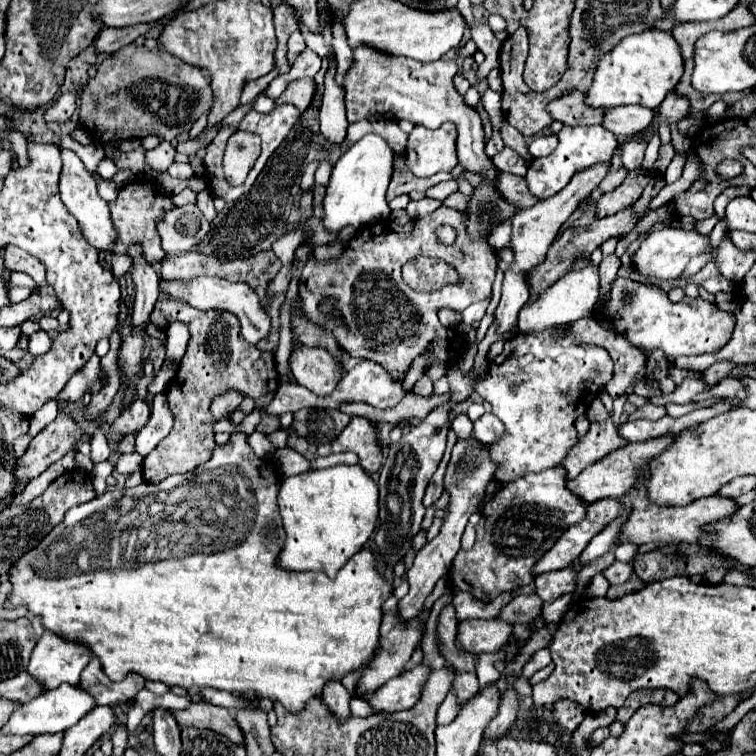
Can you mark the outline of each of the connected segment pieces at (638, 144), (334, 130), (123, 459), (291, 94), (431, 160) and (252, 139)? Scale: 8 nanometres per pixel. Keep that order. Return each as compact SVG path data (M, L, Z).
M647 127L647 131L645 131L645 141L627 141L627 143L621 145L621 151L623 151L623 153L621 153L621 159L623 159L625 169L633 171L633 169L639 169L639 167L641 167L643 151L645 151L647 141L651 139L651 135L653 135L653 131L651 131L651 127Z
M335 61L331 71L325 77L325 93L321 103L321 133L329 145L341 145L347 137L347 119L345 119L345 91L335 83Z
M131 453L131 455L121 455L115 469L121 473L121 475L131 475L133 471L139 471L141 469L141 457L137 453Z
M297 79L287 85L283 95L277 99L277 107L283 103L293 103L299 111L305 111L313 99L315 81L313 79Z
M443 123L439 129L415 125L405 149L405 163L417 177L431 177L439 171L457 167L457 129L453 123Z
M237 131L227 142L223 171L231 185L241 185L261 153L261 140L256 134Z

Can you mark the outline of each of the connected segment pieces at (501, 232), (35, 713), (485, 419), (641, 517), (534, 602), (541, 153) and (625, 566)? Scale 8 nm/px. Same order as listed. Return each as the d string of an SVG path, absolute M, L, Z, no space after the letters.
M503 221L503 225L497 225L491 229L491 233L487 235L487 243L495 251L501 251L503 247L507 247L507 237L511 237L511 223Z
M61 685L57 689L41 693L39 697L35 697L29 703L23 703L9 717L9 721L3 725L3 733L5 735L45 735L45 733L53 735L53 733L63 733L65 729L75 725L75 721L79 721L79 717L83 717L83 713L87 713L87 709L91 709L91 707L95 707L95 701L91 701L91 697L87 697L87 693L83 693L79 687Z
M485 413L473 423L471 435L483 445L491 445L499 439L499 433L503 433L503 423L493 413Z
M639 475L635 489L637 497L631 505L631 515L625 521L619 541L617 543L633 543L633 545L645 545L645 543L693 543L695 537L699 537L699 525L709 525L711 521L717 521L719 517L725 517L727 513L735 513L737 505L733 501L727 501L725 497L711 495L705 499L699 499L687 507L667 507L659 509L657 505L647 505L647 491L645 480Z
M519 593L501 613L501 621L505 623L531 623L535 617L539 617L543 607L543 601L539 601L539 597L535 593L523 595Z
M547 135L547 137L537 137L529 143L529 155L539 159L549 155L555 149L555 135Z
M613 561L605 571L603 577L611 583L611 585L621 585L631 577L631 563L621 563L621 561Z

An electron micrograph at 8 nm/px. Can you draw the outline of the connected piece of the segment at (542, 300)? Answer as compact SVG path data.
M597 249L591 255L591 263L583 269L571 271L565 277L561 277L557 283L553 283L551 287L547 287L543 293L537 295L537 299L529 305L525 305L519 313L519 331L543 331L551 325L561 325L561 323L571 323L577 321L581 317L591 317L593 313L593 305L597 301L599 295L599 275L597 275L597 267L601 263L601 251Z

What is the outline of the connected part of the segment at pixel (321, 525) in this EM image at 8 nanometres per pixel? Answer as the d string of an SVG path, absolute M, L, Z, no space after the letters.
M333 465L327 469L305 471L281 481L279 489L279 513L285 527L285 543L277 555L277 565L289 571L325 571L331 577L341 569L349 557L353 557L365 541L373 535L377 523L377 485L359 465Z

